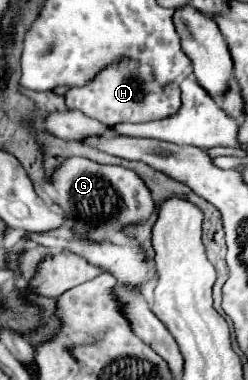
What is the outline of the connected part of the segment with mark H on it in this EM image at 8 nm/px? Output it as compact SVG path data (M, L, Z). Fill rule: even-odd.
M132 63L110 67L110 71L104 71L90 83L90 87L80 87L66 93L66 109L78 109L84 115L98 119L106 125L118 125L118 123L146 123L154 119L164 119L166 115L172 115L172 111L178 111L180 107L180 87L178 83L170 83L166 87L158 87L154 83L154 77L150 75L150 69L146 67L134 67Z

